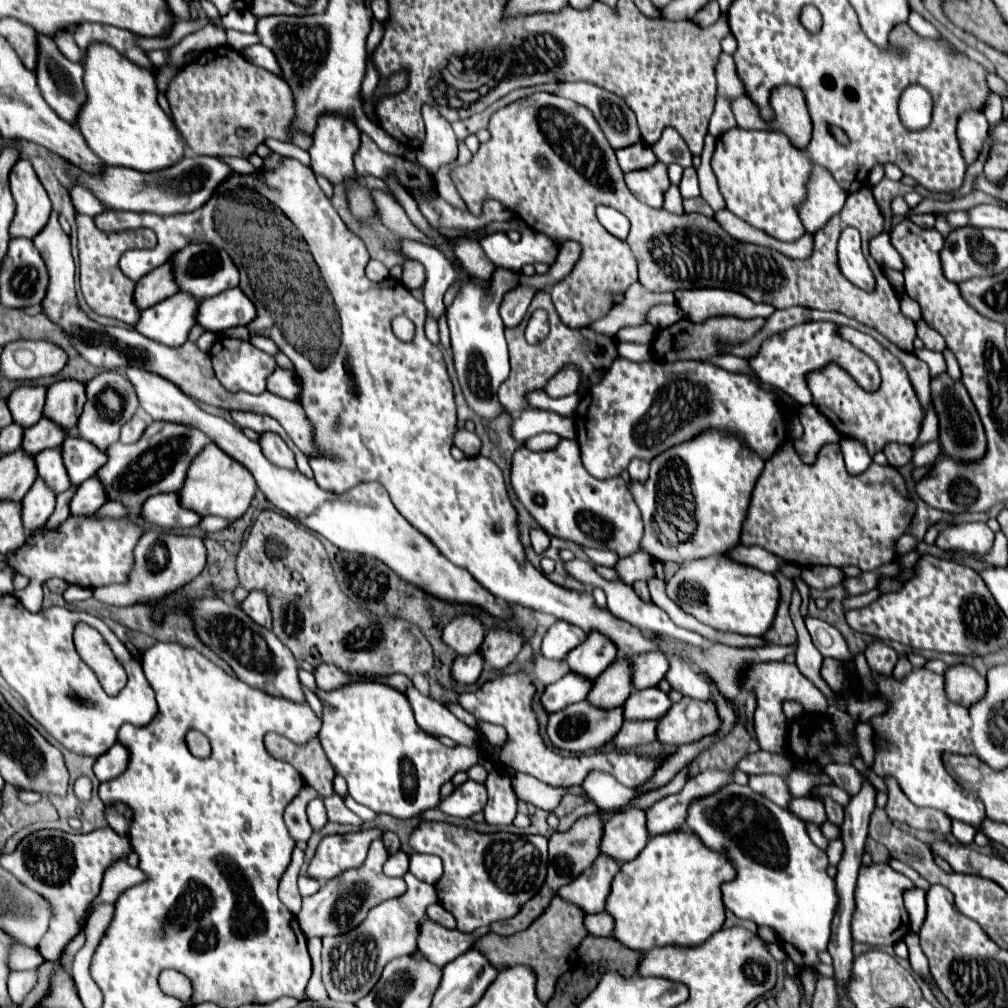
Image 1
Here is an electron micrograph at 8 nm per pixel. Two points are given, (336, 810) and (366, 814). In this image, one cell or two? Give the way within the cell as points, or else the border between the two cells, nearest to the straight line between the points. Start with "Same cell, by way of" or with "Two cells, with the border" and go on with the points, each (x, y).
Two cells, with the border (344, 797), (345, 804), (357, 816), (359, 816), (359, 818), (363, 820), (364, 823)

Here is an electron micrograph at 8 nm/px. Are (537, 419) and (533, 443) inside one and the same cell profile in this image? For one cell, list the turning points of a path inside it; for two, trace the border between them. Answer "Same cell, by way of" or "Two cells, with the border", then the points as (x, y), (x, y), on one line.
Two cells, with the border (525, 445), (525, 442), (529, 438), (532, 438), (533, 436), (542, 433), (555, 433), (556, 435), (559, 435), (562, 439)

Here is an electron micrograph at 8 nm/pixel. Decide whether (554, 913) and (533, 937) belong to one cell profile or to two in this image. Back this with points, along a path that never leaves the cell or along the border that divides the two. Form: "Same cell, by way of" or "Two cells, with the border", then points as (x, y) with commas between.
Same cell, by way of (539, 926)

